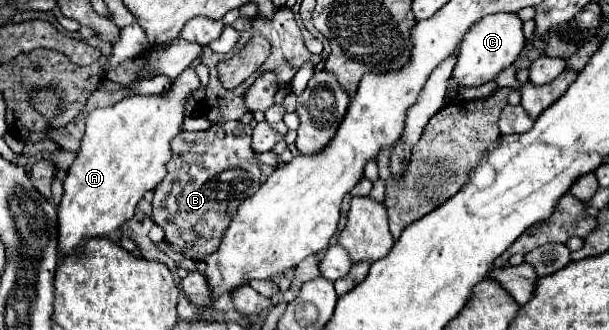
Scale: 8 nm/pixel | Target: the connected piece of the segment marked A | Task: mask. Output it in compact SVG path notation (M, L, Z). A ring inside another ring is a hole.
M187 68L187 70L173 82L173 88L171 88L169 92L165 92L165 94L159 94L159 96L133 96L133 98L125 98L125 100L117 102L115 106L93 110L93 112L87 116L87 130L85 130L85 134L83 134L81 150L79 150L77 158L73 160L73 164L71 164L69 170L67 170L67 178L63 180L63 196L61 196L61 202L59 202L59 206L57 206L57 230L59 230L59 236L57 236L59 242L57 242L57 246L59 246L61 256L69 256L69 254L79 256L81 250L83 250L83 244L85 244L87 240L97 238L97 236L107 236L109 232L115 232L115 230L121 228L127 220L133 218L135 206L137 206L137 202L143 198L143 194L145 194L147 190L153 190L153 188L159 184L159 180L165 178L165 162L167 162L169 156L171 156L171 140L181 132L181 124L183 124L183 116L185 116L185 114L183 114L185 100L187 100L197 88L199 88L199 78L197 78L197 74L195 74L193 68Z

